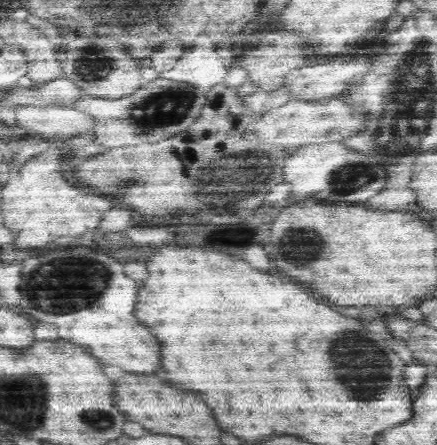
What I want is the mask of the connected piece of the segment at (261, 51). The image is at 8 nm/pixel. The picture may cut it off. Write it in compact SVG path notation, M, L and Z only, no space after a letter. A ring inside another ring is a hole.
M269 32L261 36L261 44L247 48L234 62L249 74L248 81L257 86L257 90L274 91L283 82L283 74L293 68L308 64L307 55L299 52L299 43L295 35L283 36L283 32Z

